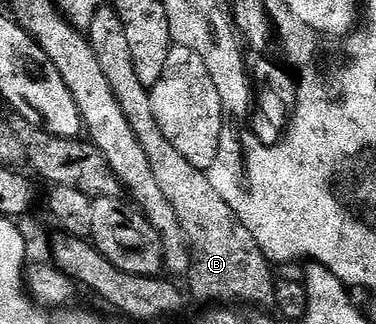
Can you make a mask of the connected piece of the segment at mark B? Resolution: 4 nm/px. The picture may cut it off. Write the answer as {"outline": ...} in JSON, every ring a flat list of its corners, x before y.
{"outline":[[115,16,93,17,90,22,90,41,98,56,98,64,102,64,102,72,106,72,106,80,110,80,110,88,118,104,122,104,122,112,126,112,126,120,130,120,130,128,134,128,138,144,142,144,142,152,146,152,150,160,151,171,163,195,173,205,181,221,189,250,186,275,189,293,192,292,200,300,238,300,258,304,260,308,266,308,266,305,273,307,276,303,276,278,274,274,260,274,260,270,264,270,265,264,269,263,260,246,236,218,226,200,218,196,207,173,194,168,194,164,186,161,178,153,178,148,174,148,166,136,162,136,158,120,154,120,149,87,144,86,142,80,138,80,138,72,134,72,130,40,126,40,126,28,122,28,122,20]]}

